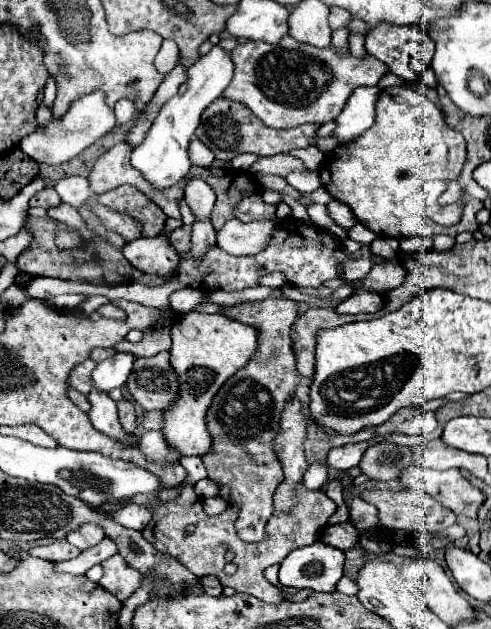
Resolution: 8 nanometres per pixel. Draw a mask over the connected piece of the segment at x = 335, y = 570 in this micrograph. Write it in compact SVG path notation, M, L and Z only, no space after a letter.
M321 540L307 548L293 550L281 564L279 580L295 588L311 588L315 592L333 592L343 576L345 552Z

